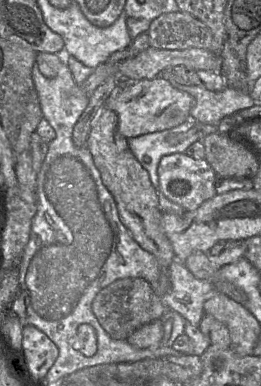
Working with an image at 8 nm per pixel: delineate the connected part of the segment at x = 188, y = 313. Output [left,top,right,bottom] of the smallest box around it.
[161,259,219,345]

